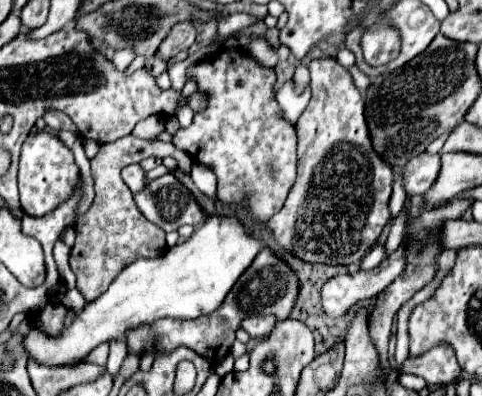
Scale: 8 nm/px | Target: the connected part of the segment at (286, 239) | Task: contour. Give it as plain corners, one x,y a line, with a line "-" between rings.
313,59
309,63
311,71
311,91
313,97
307,109
295,123
299,137
299,163
297,163
297,183
293,185
283,209
273,215
267,223
275,241
289,251
293,257
309,263
327,265
351,265
359,263
367,249
371,249
381,235
385,223
389,221
389,197
393,185
391,167
379,159
371,147
369,129
365,123
365,101
361,91
355,87
349,71
343,69
337,59

